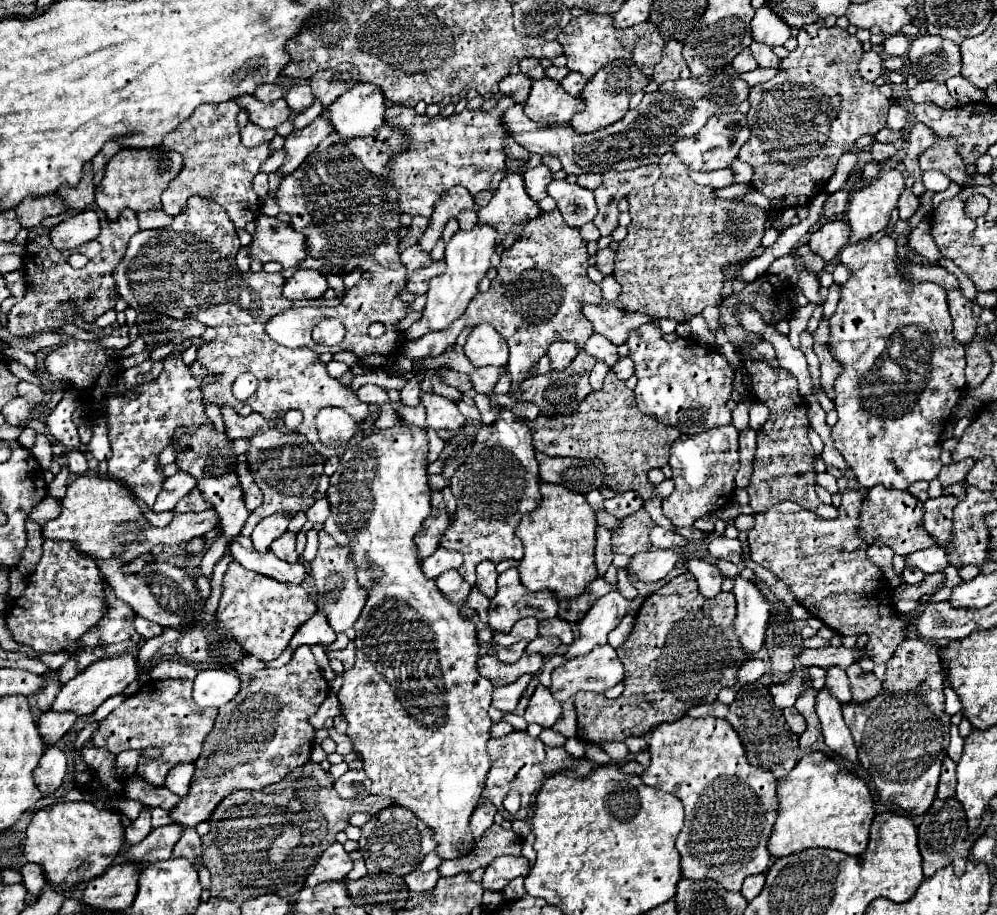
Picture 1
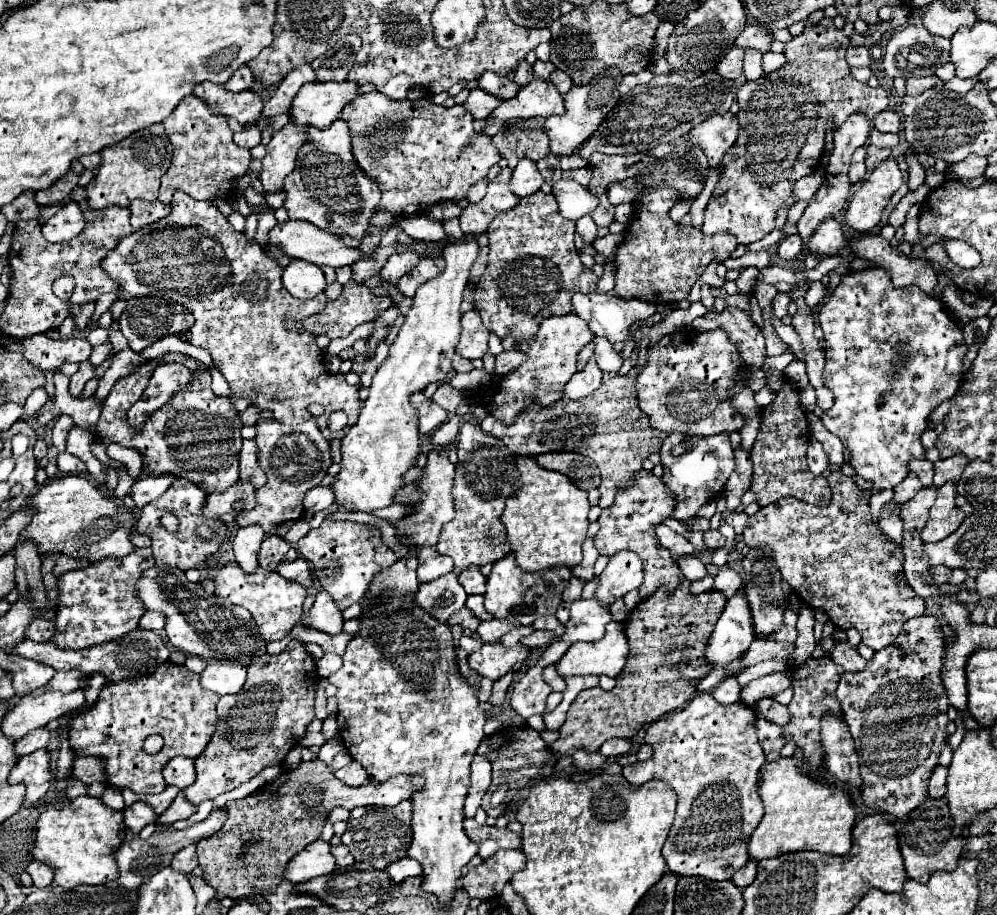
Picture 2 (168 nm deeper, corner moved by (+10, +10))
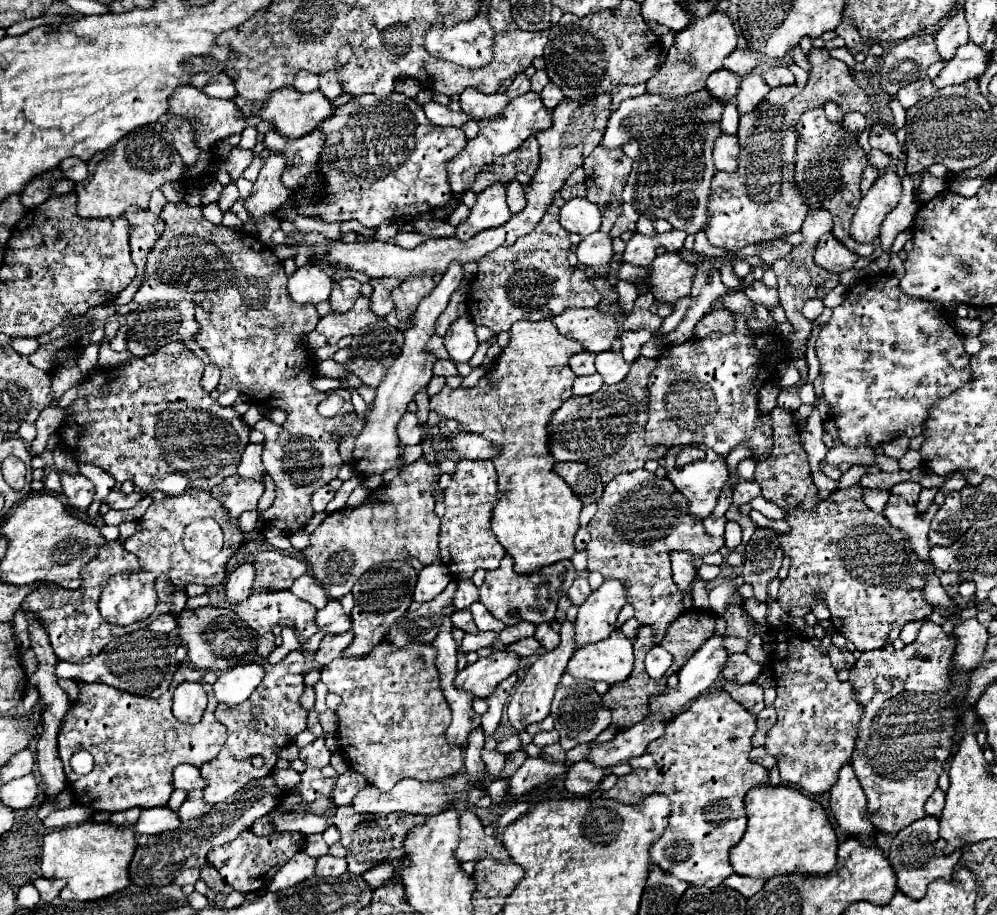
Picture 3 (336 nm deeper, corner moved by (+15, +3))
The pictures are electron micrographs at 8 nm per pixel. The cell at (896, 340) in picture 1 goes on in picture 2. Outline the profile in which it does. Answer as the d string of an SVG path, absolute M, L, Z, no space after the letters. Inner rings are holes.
M879 266L847 272L823 304L819 324L827 344L823 384L835 396L835 404L823 412L821 422L849 450L849 464L857 476L871 482L873 490L895 488L909 474L909 462L925 458L921 434L927 428L929 414L943 400L953 398L963 380L961 362L967 346L961 328L937 298L925 294L919 286L893 288L887 272Z

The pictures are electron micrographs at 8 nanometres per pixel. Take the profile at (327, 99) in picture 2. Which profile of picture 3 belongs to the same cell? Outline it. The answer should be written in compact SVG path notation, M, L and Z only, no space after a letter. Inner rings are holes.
M292 87L278 89L268 101L264 101L260 117L274 125L284 137L302 137L316 129L320 121L334 113L332 103L320 93L300 93Z

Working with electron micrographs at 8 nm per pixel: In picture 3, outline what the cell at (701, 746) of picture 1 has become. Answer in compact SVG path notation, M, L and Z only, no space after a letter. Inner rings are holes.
M712 689L708 693L702 693L700 697L696 697L692 701L692 705L682 711L672 723L668 723L666 727L666 735L658 741L652 741L648 745L648 753L654 757L656 765L652 769L634 769L632 773L624 775L624 777L618 777L618 783L610 789L610 791L604 791L602 797L604 799L614 799L614 801L620 801L624 805L634 805L634 803L640 803L644 801L644 797L648 797L648 793L664 793L668 795L670 799L670 821L668 821L668 827L666 827L666 833L660 835L660 839L656 843L650 845L650 857L652 857L652 863L656 863L662 871L666 873L672 873L674 877L678 879L684 879L688 881L690 885L704 885L704 887L718 887L730 873L732 873L732 865L730 865L730 859L728 859L728 851L732 845L736 845L740 841L740 837L744 835L746 831L746 809L744 809L744 795L752 789L752 787L758 787L758 785L768 785L768 771L762 767L762 765L756 765L756 763L750 763L748 759L748 753L752 749L752 735L756 731L756 715L752 715L750 711L742 709L742 705L738 705L736 701L732 701L732 697L728 697L728 693L724 689Z

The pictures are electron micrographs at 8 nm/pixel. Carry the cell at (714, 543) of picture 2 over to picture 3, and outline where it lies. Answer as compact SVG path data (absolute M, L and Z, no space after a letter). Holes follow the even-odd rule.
M646 469L620 473L606 485L604 495L596 503L598 511L588 525L588 531L592 535L592 541L586 547L588 571L598 571L604 575L604 579L618 579L626 583L626 601L634 607L636 619L640 625L654 627L654 645L658 645L664 639L668 625L676 621L680 613L684 613L682 593L672 579L670 553L686 551L686 553L704 557L708 553L716 553L724 545L724 537L708 535L702 525L702 519L692 515L680 515L680 521L684 523L676 525L676 535L674 535L674 505L686 505L686 503L688 499L674 489L668 477L660 479L654 473L648 473Z

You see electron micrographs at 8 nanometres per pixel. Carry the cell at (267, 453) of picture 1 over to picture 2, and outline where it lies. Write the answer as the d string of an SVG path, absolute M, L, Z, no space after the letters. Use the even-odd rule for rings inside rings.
M259 418L257 424L257 448L259 466L267 474L267 484L257 490L257 506L245 514L239 514L235 522L239 526L249 526L253 522L261 524L265 532L275 528L285 520L299 520L303 514L303 496L309 488L319 486L327 468L331 466L329 442L317 430L315 420L303 424L283 424L275 418Z

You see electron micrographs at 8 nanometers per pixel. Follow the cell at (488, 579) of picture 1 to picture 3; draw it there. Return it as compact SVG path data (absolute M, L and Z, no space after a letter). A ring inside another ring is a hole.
M470 579L458 581L458 589L454 593L454 607L456 609L468 609L476 601L478 601L478 587Z

